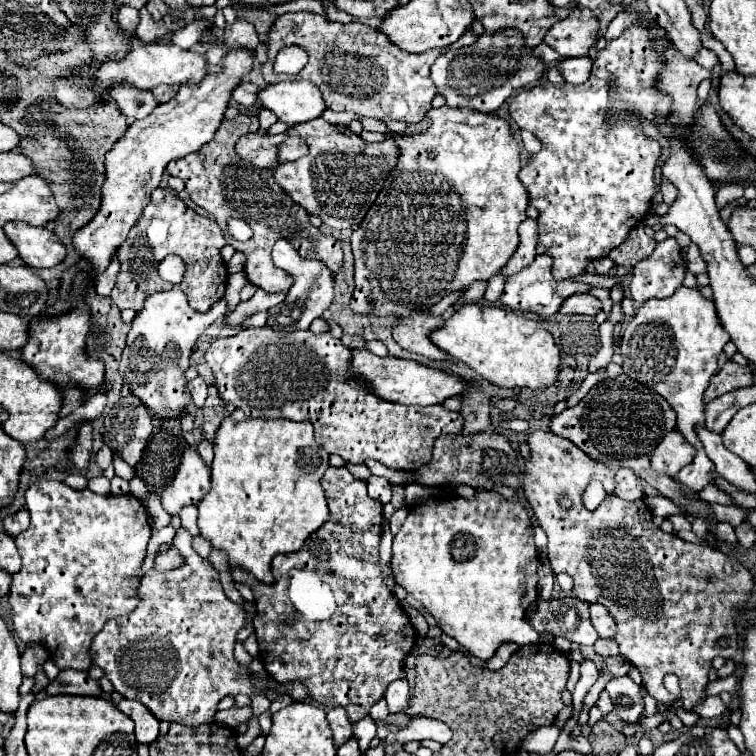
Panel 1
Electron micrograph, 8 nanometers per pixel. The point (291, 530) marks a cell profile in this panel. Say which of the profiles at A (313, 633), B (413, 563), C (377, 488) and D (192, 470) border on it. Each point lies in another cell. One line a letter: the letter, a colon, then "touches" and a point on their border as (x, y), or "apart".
A: touches (293, 551)
B: apart
C: apart
D: touches (210, 487)

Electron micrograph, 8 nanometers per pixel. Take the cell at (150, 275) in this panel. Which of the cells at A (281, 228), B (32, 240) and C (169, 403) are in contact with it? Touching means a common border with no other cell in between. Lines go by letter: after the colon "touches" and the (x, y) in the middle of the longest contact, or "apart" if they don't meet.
A: touches (219, 226)
B: apart
C: touches (192, 307)

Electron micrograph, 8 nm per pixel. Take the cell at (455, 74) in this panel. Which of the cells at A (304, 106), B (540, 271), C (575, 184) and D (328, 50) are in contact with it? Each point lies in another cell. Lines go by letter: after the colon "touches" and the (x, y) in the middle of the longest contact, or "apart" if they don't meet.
A: apart
B: apart
C: touches (523, 88)
D: touches (430, 68)

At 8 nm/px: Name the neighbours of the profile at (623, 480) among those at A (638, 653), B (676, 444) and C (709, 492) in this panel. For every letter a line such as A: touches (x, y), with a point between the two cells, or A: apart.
A: touches (618, 496)
B: apart
C: apart

